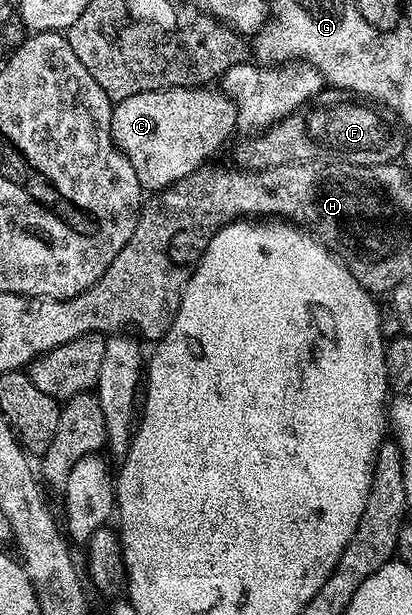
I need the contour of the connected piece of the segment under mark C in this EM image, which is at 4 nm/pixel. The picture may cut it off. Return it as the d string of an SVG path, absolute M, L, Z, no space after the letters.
M181 88L179 90L151 90L150 92L138 91L134 96L126 96L119 99L113 105L112 108L112 141L116 144L116 149L121 154L126 155L129 160L132 161L132 167L134 172L138 176L141 187L148 192L159 192L165 190L166 187L172 186L178 180L182 180L186 176L190 176L196 170L199 170L201 166L205 165L209 161L208 158L228 137L231 136L235 130L238 130L238 119L236 116L236 105L232 102L232 99L227 94L221 92L216 88Z

